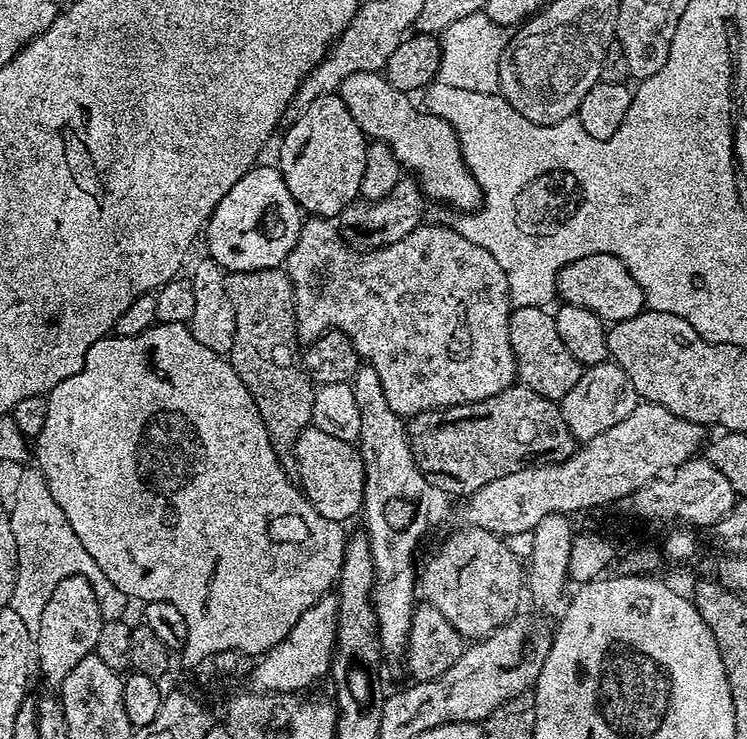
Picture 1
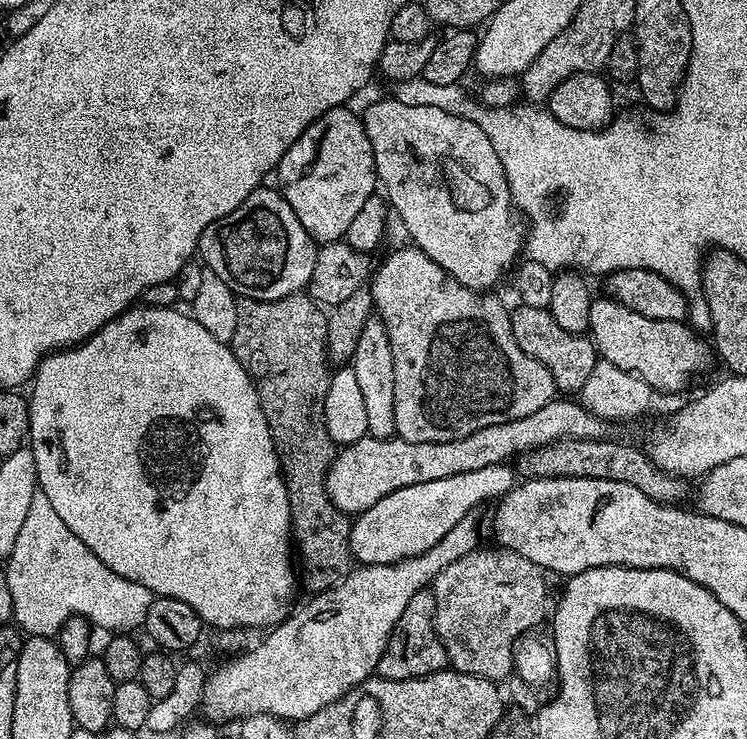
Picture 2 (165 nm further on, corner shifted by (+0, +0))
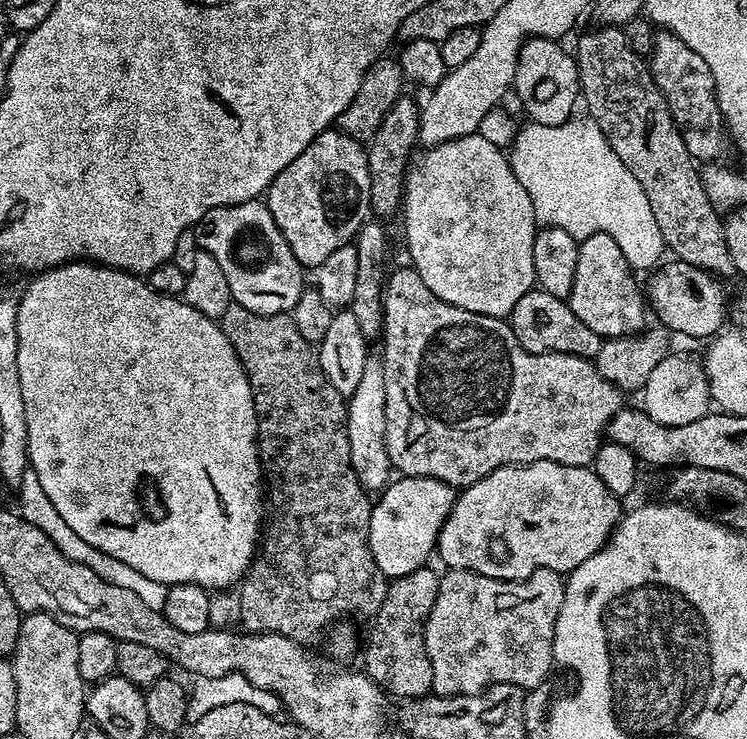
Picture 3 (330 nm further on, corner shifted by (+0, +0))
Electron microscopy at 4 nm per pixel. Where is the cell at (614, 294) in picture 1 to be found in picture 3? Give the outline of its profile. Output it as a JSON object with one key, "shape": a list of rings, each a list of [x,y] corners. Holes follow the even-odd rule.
{"shape":[[[672,258],[661,263],[651,273],[646,284],[647,303],[656,310],[656,316],[661,325],[667,328],[669,333],[681,332],[684,336],[693,336],[700,340],[711,338],[725,327],[724,316],[730,312],[730,298],[728,300],[721,281],[711,272],[704,272],[698,266],[690,266],[690,262]]]}

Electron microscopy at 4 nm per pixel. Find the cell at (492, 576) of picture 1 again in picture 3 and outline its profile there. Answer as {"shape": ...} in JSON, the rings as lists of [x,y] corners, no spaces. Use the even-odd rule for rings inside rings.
{"shape":[[[465,568],[445,571],[424,631],[432,671],[432,692],[437,696],[469,696],[496,684],[513,684],[525,690],[541,687],[548,671],[554,668],[554,626],[558,622],[558,610],[562,610],[564,582],[561,573],[545,568],[534,570],[525,580],[486,578]]]}

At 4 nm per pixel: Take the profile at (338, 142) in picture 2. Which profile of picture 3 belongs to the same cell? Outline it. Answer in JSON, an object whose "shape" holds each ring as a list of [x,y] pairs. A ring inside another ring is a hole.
{"shape":[[[335,127],[328,128],[274,182],[268,187],[266,203],[274,222],[278,222],[278,230],[286,238],[290,250],[294,250],[294,258],[308,270],[315,270],[319,264],[326,262],[334,250],[353,243],[360,227],[369,219],[370,206],[370,170],[368,169],[368,154],[365,145],[345,132]]]}

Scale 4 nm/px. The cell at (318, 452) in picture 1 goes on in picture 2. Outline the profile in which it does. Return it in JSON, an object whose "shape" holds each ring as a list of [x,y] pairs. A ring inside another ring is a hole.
{"shape":[[[572,398],[551,400],[542,410],[534,410],[534,414],[526,414],[517,420],[502,422],[494,426],[486,426],[482,430],[474,430],[461,440],[450,442],[406,442],[399,438],[366,435],[360,441],[341,447],[332,460],[330,470],[326,474],[326,494],[338,510],[349,514],[359,514],[370,510],[374,502],[382,502],[386,494],[394,494],[394,490],[402,490],[406,486],[418,486],[418,482],[438,482],[438,478],[450,478],[454,474],[482,470],[486,466],[515,461],[534,448],[543,444],[553,444],[556,440],[603,440],[609,435],[609,421],[603,420],[583,404]]]}

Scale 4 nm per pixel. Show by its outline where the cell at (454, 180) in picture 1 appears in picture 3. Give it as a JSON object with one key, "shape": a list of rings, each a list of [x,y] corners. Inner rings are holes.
{"shape":[[[480,135],[463,136],[424,150],[404,181],[403,220],[411,267],[442,302],[474,314],[508,318],[518,306],[518,298],[533,291],[536,275],[532,255],[538,221],[530,194],[514,178],[509,157]]]}

